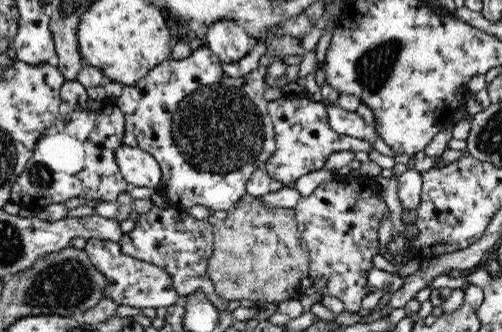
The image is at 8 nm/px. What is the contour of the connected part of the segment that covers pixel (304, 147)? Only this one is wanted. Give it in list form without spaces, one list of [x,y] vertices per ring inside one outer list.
[[[308,97],[302,99],[278,98],[268,102],[268,114],[271,116],[276,140],[276,149],[266,161],[263,168],[276,181],[288,185],[299,177],[322,169],[326,158],[335,151],[357,153],[372,151],[374,146],[368,140],[356,139],[348,135],[340,135],[329,125],[328,112],[323,102],[316,102]]]

